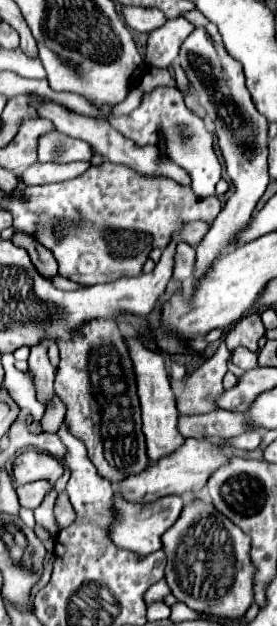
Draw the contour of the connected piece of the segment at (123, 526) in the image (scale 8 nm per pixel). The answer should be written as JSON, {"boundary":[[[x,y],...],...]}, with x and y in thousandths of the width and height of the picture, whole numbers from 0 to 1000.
{"boundary":[[[422,781],[408,788],[408,807],[415,807],[422,826],[394,839],[394,848],[386,848],[394,864],[408,864],[437,877],[466,877],[466,880],[502,883],[502,887],[538,887],[538,883],[581,877],[581,855],[639,832],[639,823],[653,819],[661,800],[653,800],[653,794],[617,791],[617,794],[596,794],[596,797],[567,797],[567,804],[495,807],[480,800],[444,797],[437,784]]]}

